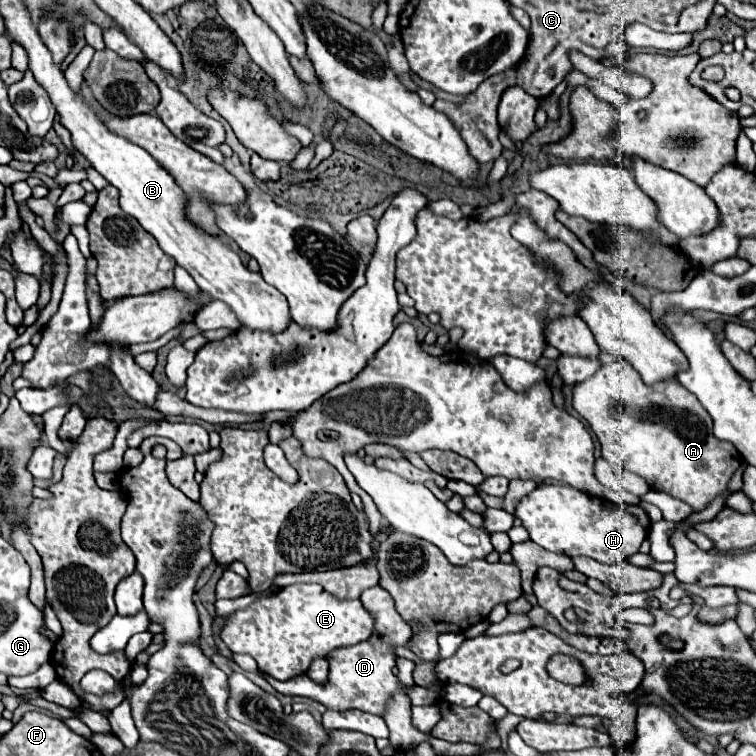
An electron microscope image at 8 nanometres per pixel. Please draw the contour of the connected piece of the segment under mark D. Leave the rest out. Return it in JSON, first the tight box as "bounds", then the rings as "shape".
{"bounds":[259,589,413,715],"shape":[[[369,589],[369,593],[363,593],[361,597],[363,607],[371,613],[375,629],[373,629],[373,637],[357,643],[357,645],[349,645],[349,647],[339,647],[333,649],[327,655],[329,661],[329,677],[325,683],[315,683],[311,681],[307,675],[299,675],[293,677],[291,681],[277,681],[271,679],[267,673],[259,671],[259,675],[277,691],[283,695],[301,695],[301,697],[309,697],[315,699],[319,703],[323,703],[327,709],[335,709],[335,711],[349,711],[349,709],[359,709],[365,713],[373,713],[373,715],[381,715],[389,697],[399,689],[399,681],[393,675],[393,665],[395,665],[395,653],[393,647],[395,645],[405,645],[413,631],[411,627],[401,619],[401,615],[395,609],[393,599],[389,597],[387,591],[383,589]]]}

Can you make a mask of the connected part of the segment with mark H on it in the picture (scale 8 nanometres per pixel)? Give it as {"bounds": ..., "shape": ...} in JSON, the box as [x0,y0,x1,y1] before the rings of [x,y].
{"bounds":[515,485,651,565],"shape":[[[567,485],[537,487],[519,501],[515,515],[523,521],[531,541],[543,549],[567,557],[591,557],[607,565],[623,563],[635,555],[651,525],[647,513],[639,505],[631,505],[631,513],[627,513],[621,505],[591,497]]]}

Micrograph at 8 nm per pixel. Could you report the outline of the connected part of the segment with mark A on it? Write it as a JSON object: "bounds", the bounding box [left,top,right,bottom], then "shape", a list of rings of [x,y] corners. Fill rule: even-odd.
{"bounds":[573,359,741,511],"shape":[[[613,359],[595,371],[589,379],[573,387],[573,409],[589,423],[593,433],[601,443],[601,455],[625,467],[631,473],[641,475],[651,489],[663,491],[675,499],[689,503],[695,511],[703,511],[719,493],[727,489],[727,483],[735,469],[741,465],[741,455],[729,441],[717,439],[711,429],[709,413],[699,405],[697,397],[691,395],[675,377],[669,381],[659,381],[655,385],[645,385],[631,367],[629,361]]]}

